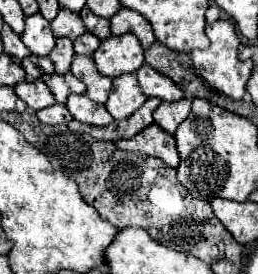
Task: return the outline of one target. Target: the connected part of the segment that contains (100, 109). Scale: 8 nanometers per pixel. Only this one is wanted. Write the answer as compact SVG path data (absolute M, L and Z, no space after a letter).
M85 94L79 96L69 96L67 98L67 110L71 116L83 124L93 124L93 126L107 126L113 122L113 116L105 110L103 104L91 102Z

